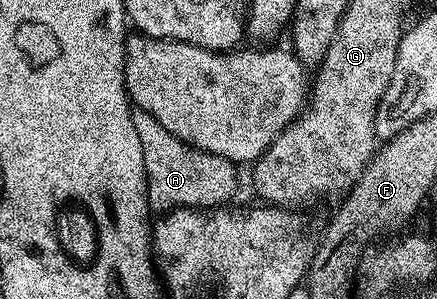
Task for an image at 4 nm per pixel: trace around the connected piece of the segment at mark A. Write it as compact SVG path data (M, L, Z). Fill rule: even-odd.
M133 107L131 112L144 155L146 193L153 213L165 214L177 208L206 210L230 201L238 184L238 170L230 160L191 148L164 129L146 110Z

